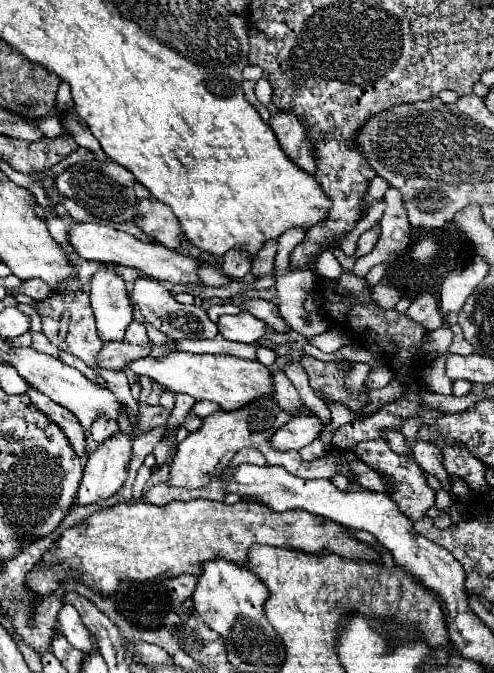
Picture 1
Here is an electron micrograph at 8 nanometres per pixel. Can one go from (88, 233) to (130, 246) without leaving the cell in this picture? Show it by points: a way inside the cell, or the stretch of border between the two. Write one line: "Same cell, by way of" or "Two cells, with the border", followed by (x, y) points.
Same cell, by way of (109, 243)

